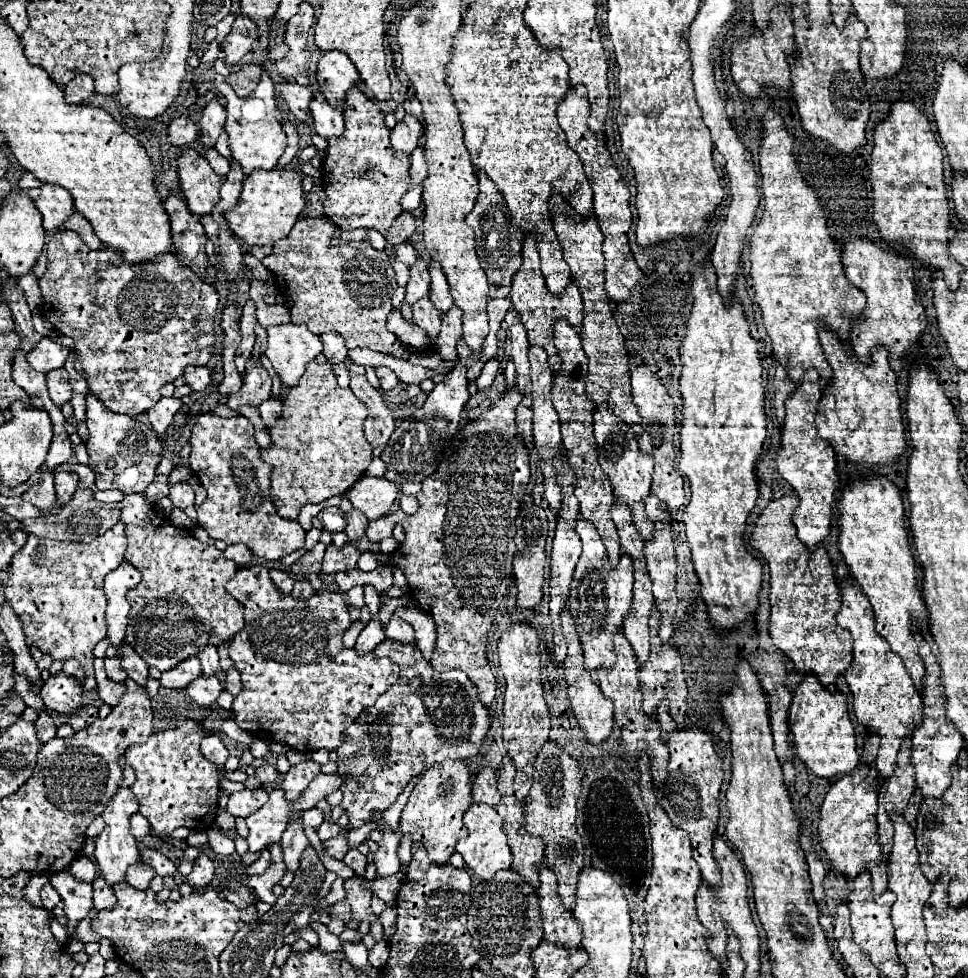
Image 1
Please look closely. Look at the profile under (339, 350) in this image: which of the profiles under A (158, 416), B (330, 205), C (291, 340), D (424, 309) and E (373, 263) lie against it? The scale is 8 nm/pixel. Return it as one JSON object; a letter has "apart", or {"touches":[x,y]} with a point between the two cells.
{"A":"apart","B":"apart","C":{"touches":[321,343]},"D":"apart","E":{"touches":[340,334]}}

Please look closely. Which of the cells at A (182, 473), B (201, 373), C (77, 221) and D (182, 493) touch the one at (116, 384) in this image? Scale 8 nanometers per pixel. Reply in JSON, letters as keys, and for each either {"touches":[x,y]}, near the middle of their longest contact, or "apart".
{"A":"apart","B":{"touches":[193,365]},"C":{"touches":[82,239]},"D":"apart"}

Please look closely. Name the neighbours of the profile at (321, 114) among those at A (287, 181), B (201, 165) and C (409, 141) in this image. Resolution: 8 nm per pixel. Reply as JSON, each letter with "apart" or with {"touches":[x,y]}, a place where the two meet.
{"A":"apart","B":"apart","C":"apart"}

